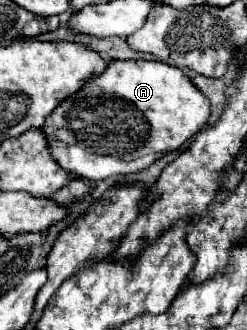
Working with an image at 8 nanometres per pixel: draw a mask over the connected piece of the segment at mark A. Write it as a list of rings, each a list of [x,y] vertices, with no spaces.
[[[145,59],[111,61],[105,73],[91,77],[91,81],[87,81],[87,85],[83,85],[79,93],[67,97],[59,105],[59,109],[55,109],[47,117],[43,131],[47,135],[47,141],[51,143],[51,155],[65,171],[75,177],[99,181],[115,175],[139,173],[163,155],[179,151],[197,131],[207,125],[209,115],[209,99],[177,67]]]

